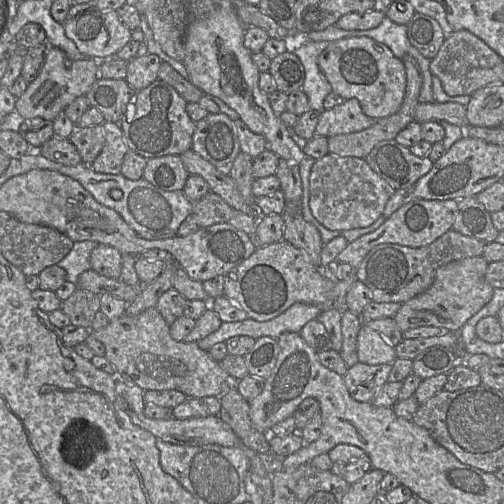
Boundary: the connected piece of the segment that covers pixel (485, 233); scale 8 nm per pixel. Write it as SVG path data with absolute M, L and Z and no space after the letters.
M473 196L458 200L452 229L486 244L497 241L500 234L492 223L491 213Z

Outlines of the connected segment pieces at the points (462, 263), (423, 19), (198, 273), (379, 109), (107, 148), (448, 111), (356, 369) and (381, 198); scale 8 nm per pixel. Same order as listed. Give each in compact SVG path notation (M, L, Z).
M475 256L451 262L440 267L431 286L423 293L401 304L393 317L404 332L418 327L438 327L443 331L458 333L462 326L492 298L494 288L486 281L488 262Z
M415 12L406 25L411 45L425 58L432 60L445 41L444 32L432 17Z
M228 223L200 228L195 233L184 237L175 235L149 242L153 243L156 249L168 251L191 279L201 282L226 274L249 258L257 249L249 234Z
M351 37L330 42L318 57L318 66L332 87L344 99L357 99L364 114L384 118L396 113L406 92L403 61L384 44L369 37Z
M105 122L105 144L100 154L90 164L99 173L121 174L124 156L129 152L119 123Z
M418 102L414 108L414 118L414 121L419 123L436 121L457 126L470 125L467 124L466 107L460 103L454 102Z
M357 363L343 376L352 398L359 402L371 402L381 387L388 382L391 364L369 365Z
M328 153L317 159L309 177L309 207L312 215L325 228L344 231L372 225L383 213L395 193L384 179L376 174L365 159L340 157Z

